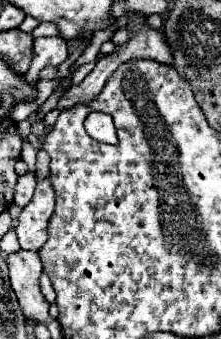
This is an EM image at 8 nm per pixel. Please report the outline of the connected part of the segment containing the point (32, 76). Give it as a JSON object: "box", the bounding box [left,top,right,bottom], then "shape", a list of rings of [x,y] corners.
{"box":[25,36,67,86],"shape":[[[59,36],[53,38],[35,38],[33,40],[33,58],[31,70],[25,74],[27,82],[33,86],[39,80],[39,70],[45,66],[59,66],[67,60],[67,44]]]}

